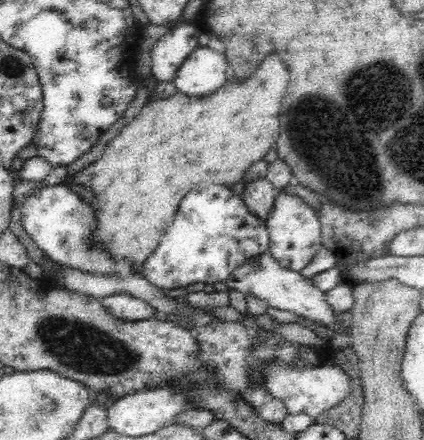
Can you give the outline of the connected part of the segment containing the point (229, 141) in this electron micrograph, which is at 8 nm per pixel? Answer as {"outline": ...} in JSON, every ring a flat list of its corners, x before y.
{"outline":[[269,54,259,68,261,70,255,70,245,82,231,82,230,76,217,92,209,96,187,98,185,94,175,92,171,98,150,101,106,144,101,158,73,176,62,178,64,184,93,191,91,207,95,209,97,226,91,237,103,245,109,258,127,260,131,267,135,267,135,272,141,272,142,264,153,254,169,228,181,198,202,183,238,188,247,170,275,147,280,134,279,114,281,100,289,84,289,70,277,54]]}

